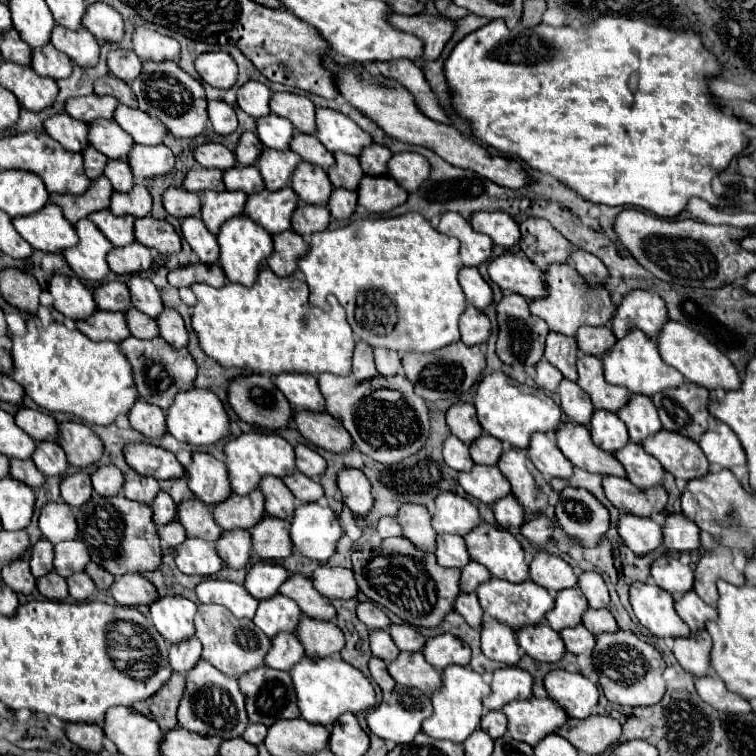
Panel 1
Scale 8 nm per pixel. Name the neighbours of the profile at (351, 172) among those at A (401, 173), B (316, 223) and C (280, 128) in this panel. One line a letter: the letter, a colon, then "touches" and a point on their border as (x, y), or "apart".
A: apart
B: apart
C: apart

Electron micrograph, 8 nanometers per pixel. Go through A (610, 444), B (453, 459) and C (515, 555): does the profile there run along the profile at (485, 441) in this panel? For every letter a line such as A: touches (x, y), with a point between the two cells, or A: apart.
A: apart
B: touches (470, 454)
C: apart

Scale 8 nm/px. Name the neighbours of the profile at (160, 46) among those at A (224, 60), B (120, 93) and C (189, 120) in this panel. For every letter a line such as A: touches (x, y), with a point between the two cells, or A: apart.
A: apart
B: apart
C: touches (159, 62)

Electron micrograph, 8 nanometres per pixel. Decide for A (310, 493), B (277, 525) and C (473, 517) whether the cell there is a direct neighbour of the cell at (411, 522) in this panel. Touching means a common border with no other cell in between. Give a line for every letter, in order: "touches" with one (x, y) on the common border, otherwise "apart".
A: apart
B: apart
C: touches (432, 524)

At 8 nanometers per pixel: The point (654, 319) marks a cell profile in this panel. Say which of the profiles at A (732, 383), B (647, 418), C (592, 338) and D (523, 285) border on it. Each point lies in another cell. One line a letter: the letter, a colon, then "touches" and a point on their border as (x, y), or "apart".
A: touches (660, 328)
B: apart
C: touches (612, 332)
D: apart

